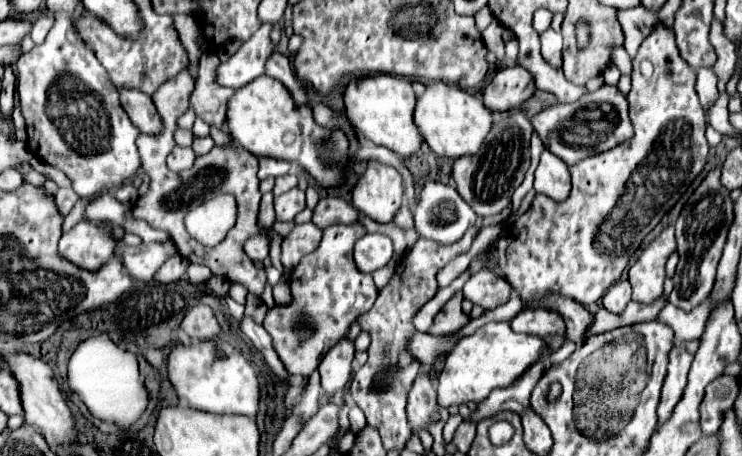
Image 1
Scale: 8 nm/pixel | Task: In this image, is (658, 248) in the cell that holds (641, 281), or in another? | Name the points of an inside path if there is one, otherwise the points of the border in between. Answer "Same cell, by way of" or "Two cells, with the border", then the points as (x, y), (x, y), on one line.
Same cell, by way of (648, 265)

